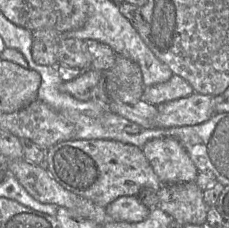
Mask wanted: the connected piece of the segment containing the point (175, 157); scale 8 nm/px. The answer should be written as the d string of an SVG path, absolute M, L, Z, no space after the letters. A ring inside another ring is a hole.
M155 138L142 148L161 184L196 181L199 170L176 138Z

